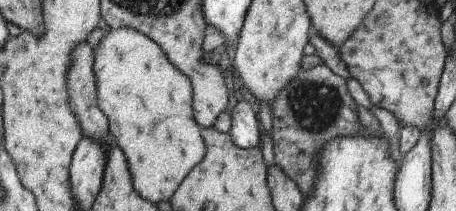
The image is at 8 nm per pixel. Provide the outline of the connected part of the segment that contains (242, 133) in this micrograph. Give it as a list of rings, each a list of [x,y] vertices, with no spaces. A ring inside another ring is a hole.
[[[246,100],[237,101],[230,114],[230,127],[227,132],[231,142],[242,149],[255,147],[257,140],[264,139],[260,130],[251,104]]]

